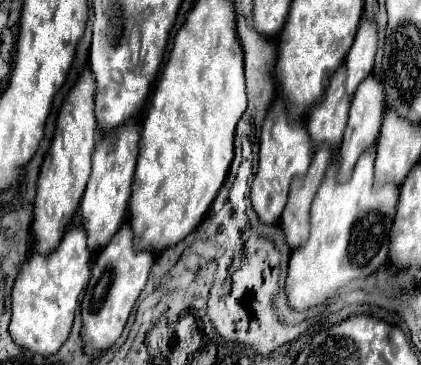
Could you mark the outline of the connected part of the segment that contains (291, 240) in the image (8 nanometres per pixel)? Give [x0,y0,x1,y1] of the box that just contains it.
[280,147,332,251]

